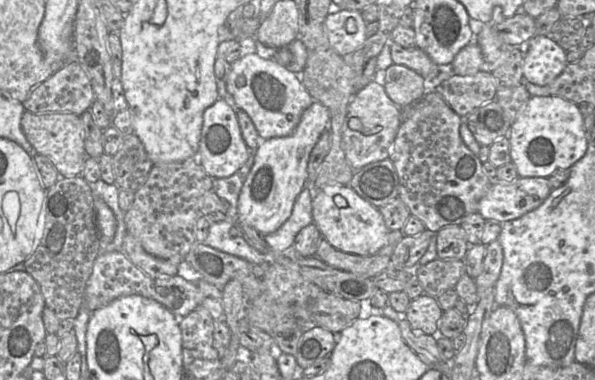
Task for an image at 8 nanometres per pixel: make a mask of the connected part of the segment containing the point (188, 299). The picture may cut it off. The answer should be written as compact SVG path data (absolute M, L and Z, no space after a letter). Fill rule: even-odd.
M103 250L94 262L85 287L83 304L92 313L120 297L129 295L153 299L167 308L177 319L185 317L201 304L198 287L179 274L153 278L135 266L122 250Z

